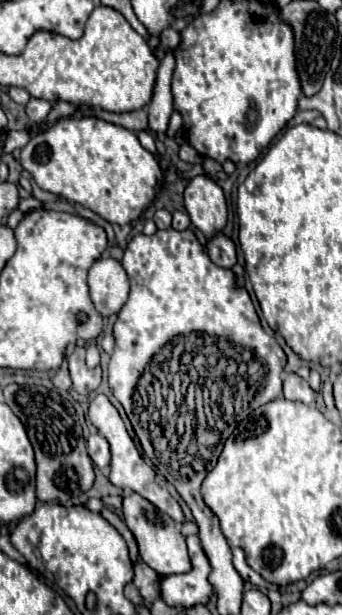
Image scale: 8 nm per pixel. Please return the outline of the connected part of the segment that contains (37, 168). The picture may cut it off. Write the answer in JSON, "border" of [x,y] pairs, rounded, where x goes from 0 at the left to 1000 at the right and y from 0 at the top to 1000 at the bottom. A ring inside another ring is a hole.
{"border":[[[287,190],[170,193],[152,207],[117,213],[82,229],[82,236],[58,249],[58,265],[82,281],[94,281],[94,288],[105,288],[105,301],[117,307],[181,317],[199,327],[222,327],[287,346],[298,356],[345,366],[368,366],[404,356],[415,343],[450,327],[456,304],[474,294],[474,275],[456,255],[409,236],[398,216]]]}

